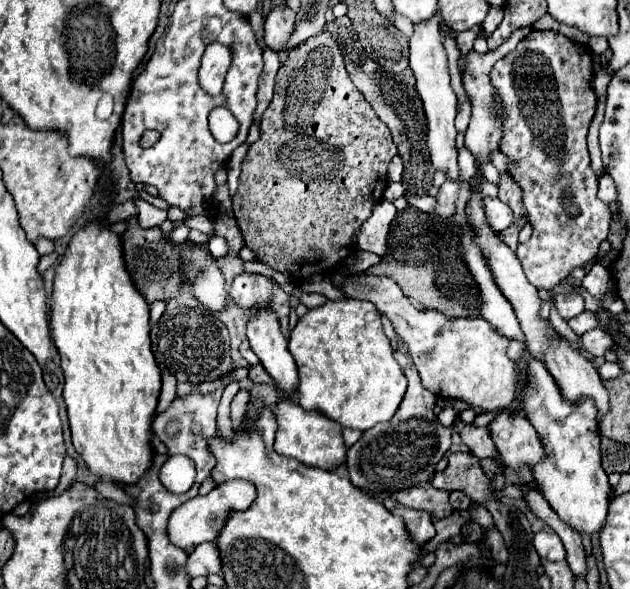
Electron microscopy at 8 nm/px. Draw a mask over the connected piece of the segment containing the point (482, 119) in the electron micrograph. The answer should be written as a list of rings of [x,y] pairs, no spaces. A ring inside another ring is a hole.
[[[531,26],[527,28],[519,28],[515,30],[509,40],[499,46],[497,50],[493,52],[487,52],[487,54],[479,54],[475,50],[471,50],[467,54],[467,68],[465,68],[465,74],[463,74],[463,86],[467,90],[467,94],[471,96],[471,124],[465,132],[465,146],[475,154],[477,162],[481,160],[489,160],[489,152],[493,150],[499,150],[499,140],[501,140],[501,126],[503,126],[503,104],[499,104],[499,98],[495,96],[495,88],[491,88],[491,80],[489,80],[489,72],[491,68],[495,66],[497,60],[501,60],[505,54],[509,54],[525,36],[529,36],[529,32],[533,32]]]

